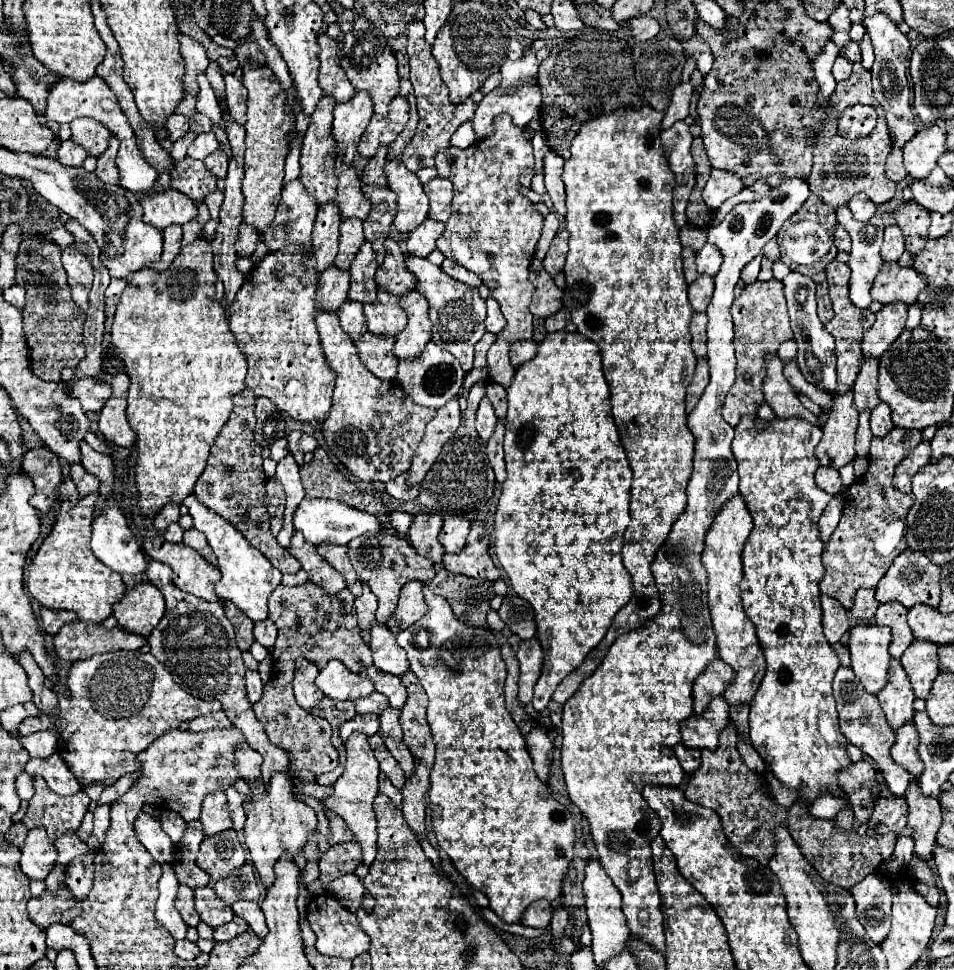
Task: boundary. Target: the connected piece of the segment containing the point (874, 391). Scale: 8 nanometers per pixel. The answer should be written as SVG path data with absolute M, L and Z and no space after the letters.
M876 360L862 362L862 368L860 368L860 374L856 378L852 392L854 392L854 404L856 404L858 412L874 410L880 404L880 398L878 398L878 362Z

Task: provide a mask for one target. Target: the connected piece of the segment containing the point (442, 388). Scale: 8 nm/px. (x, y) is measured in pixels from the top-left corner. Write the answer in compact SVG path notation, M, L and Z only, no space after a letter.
M430 342L416 360L412 360L412 362L402 360L398 364L398 382L404 388L406 396L410 396L416 404L440 408L460 392L462 382L464 382L464 370L450 352L438 348L434 342Z

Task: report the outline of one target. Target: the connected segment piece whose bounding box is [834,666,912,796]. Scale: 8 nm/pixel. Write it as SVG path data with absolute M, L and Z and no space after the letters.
M840 666L836 676L834 676L834 698L836 698L836 704L838 704L842 734L854 746L858 746L864 754L868 754L876 762L876 766L882 772L890 792L896 794L896 796L904 796L908 786L910 786L912 776L902 766L896 766L892 762L892 758L890 758L890 746L894 744L894 732L886 724L886 718L884 718L884 712L882 712L882 708L878 704L878 698L864 690L860 680L856 680L852 668L844 668L844 666Z

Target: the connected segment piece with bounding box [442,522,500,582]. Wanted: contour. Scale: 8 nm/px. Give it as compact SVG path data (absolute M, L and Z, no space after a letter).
M472 522L472 530L468 534L466 548L458 554L444 554L442 564L452 574L496 582L500 578L500 572L488 554L488 544L490 544L490 538L486 530L478 522Z

